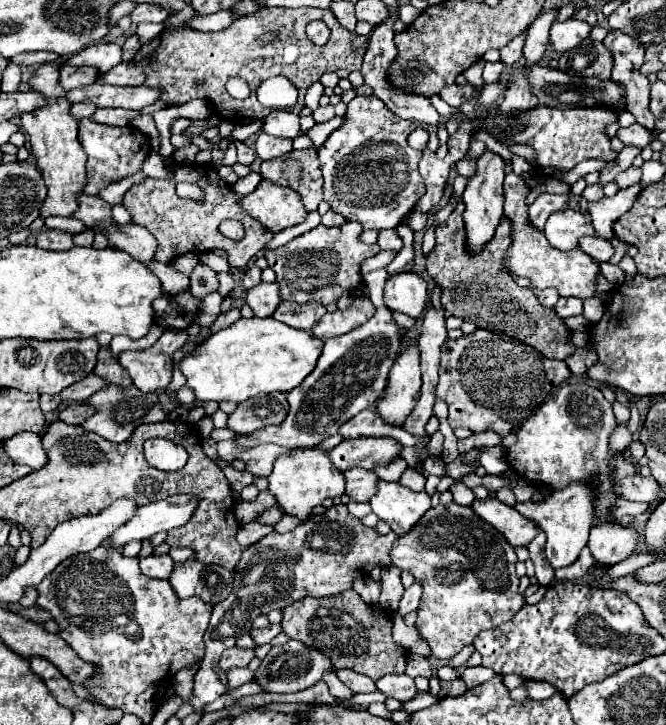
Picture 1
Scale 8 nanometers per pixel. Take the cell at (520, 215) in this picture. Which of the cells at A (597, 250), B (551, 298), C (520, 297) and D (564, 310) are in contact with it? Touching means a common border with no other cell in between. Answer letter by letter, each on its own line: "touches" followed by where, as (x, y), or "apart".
A: touches (589, 255)
B: touches (548, 287)
C: touches (509, 247)
D: touches (571, 297)

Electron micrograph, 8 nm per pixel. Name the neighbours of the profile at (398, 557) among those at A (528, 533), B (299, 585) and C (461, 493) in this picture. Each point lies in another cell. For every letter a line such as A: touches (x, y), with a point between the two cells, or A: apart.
A: touches (492, 526)
B: touches (390, 551)
C: touches (461, 504)

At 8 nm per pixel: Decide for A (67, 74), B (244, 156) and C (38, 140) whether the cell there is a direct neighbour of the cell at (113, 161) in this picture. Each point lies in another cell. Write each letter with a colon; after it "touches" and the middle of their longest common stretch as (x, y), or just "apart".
A: apart
B: apart
C: touches (84, 152)

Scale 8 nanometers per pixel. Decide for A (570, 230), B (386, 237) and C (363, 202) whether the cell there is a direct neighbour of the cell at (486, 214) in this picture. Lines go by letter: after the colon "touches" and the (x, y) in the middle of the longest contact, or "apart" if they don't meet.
A: apart
B: apart
C: apart

